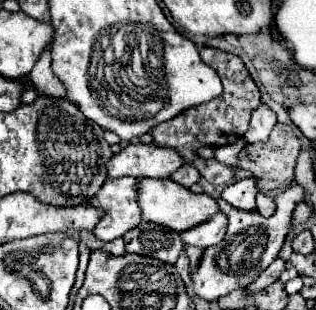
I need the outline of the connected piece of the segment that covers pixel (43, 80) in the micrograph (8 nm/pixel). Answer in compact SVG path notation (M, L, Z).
M51 43L45 47L41 57L37 59L29 77L31 77L37 93L47 95L47 97L61 97L61 99L67 97L65 87L61 85L61 81L51 71Z

